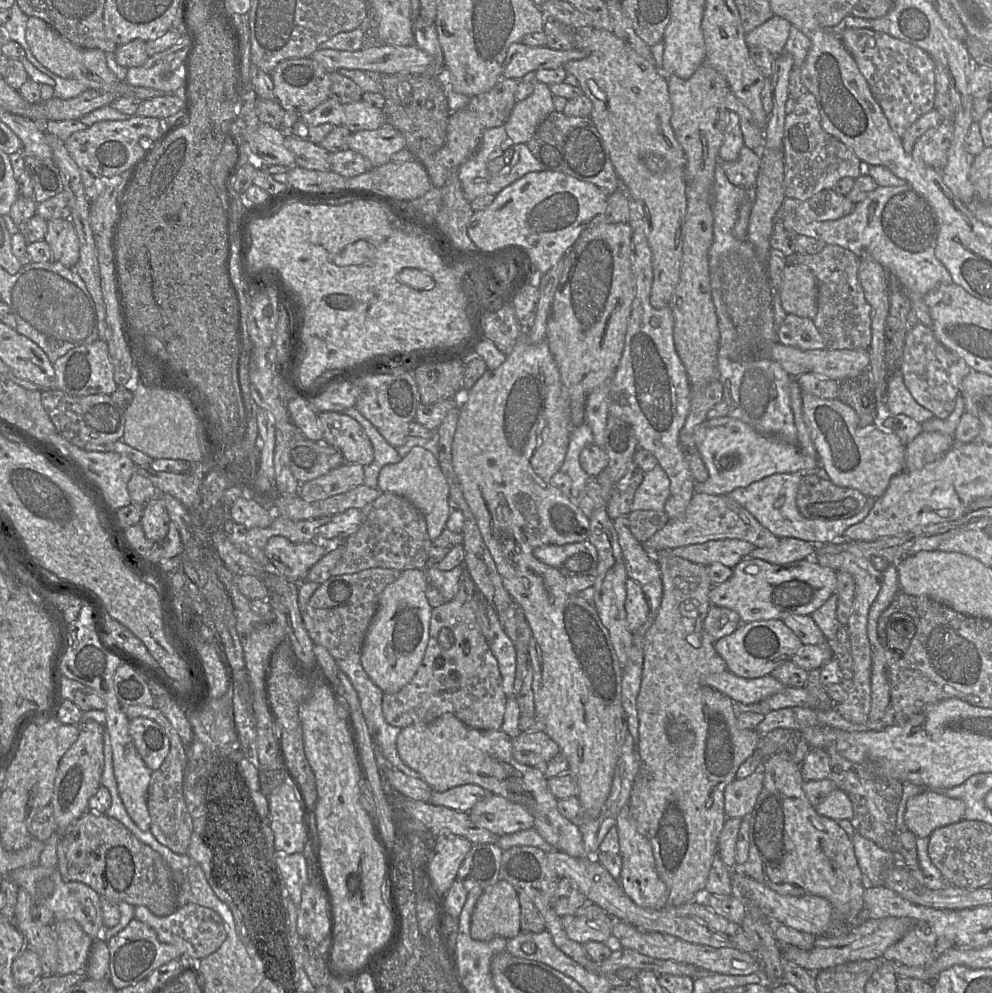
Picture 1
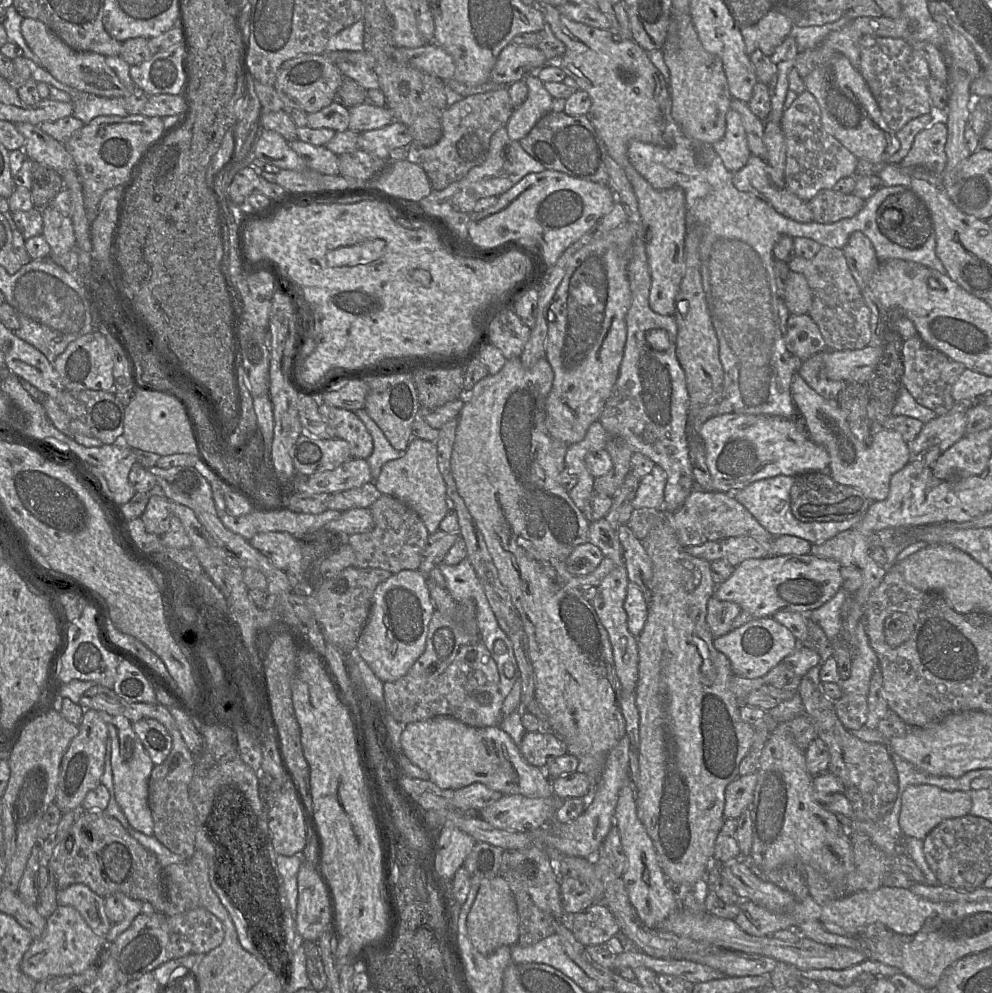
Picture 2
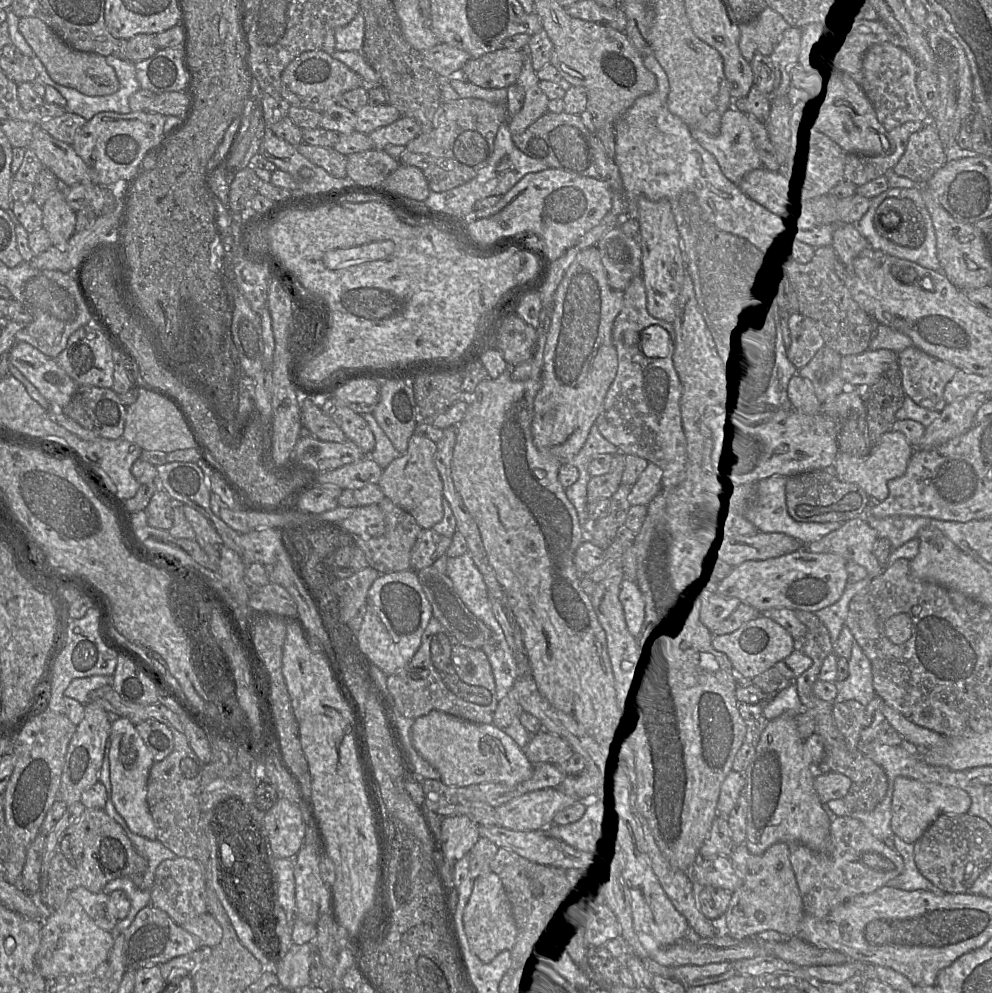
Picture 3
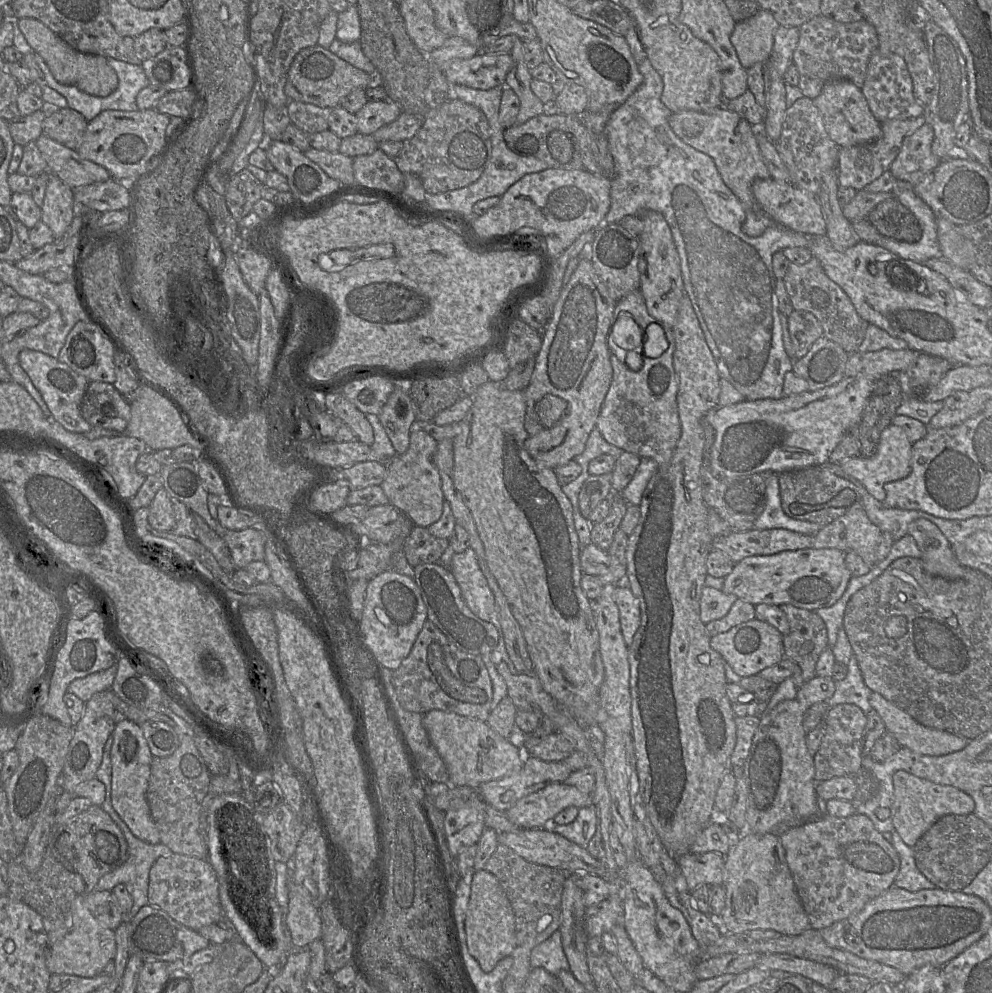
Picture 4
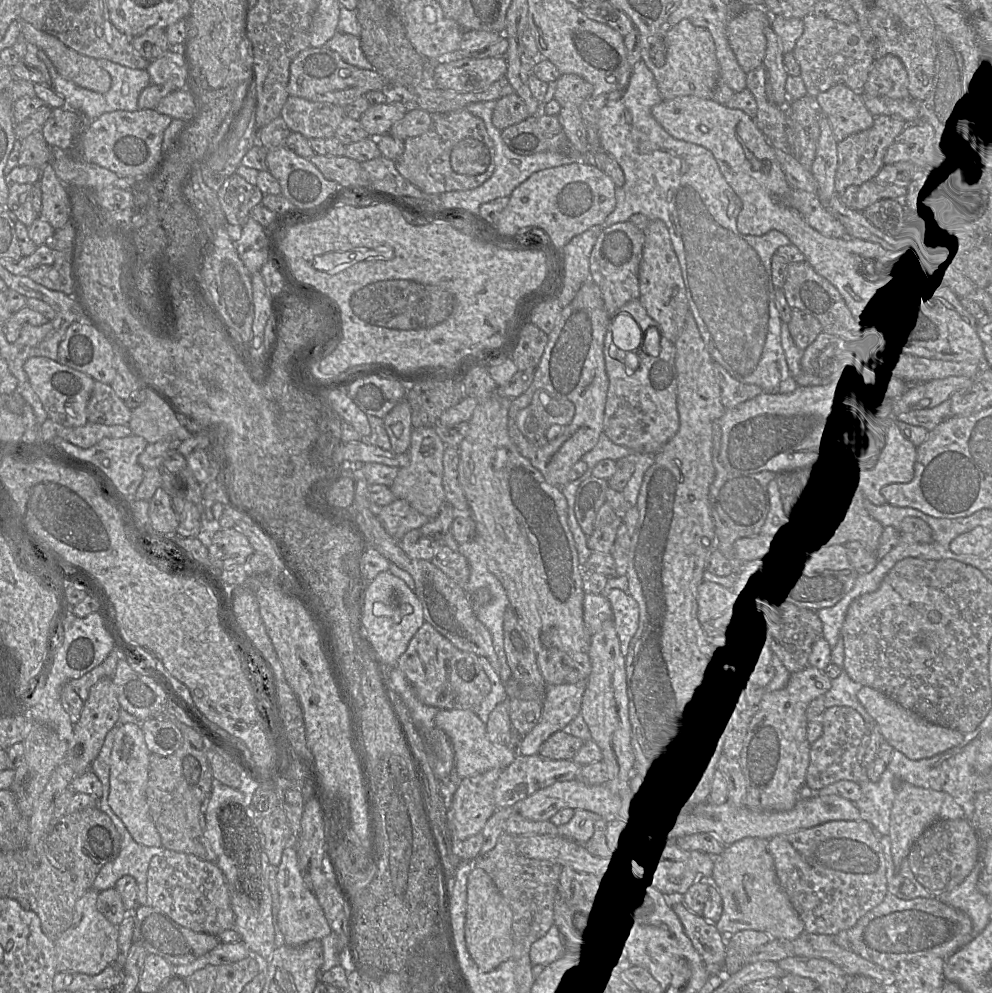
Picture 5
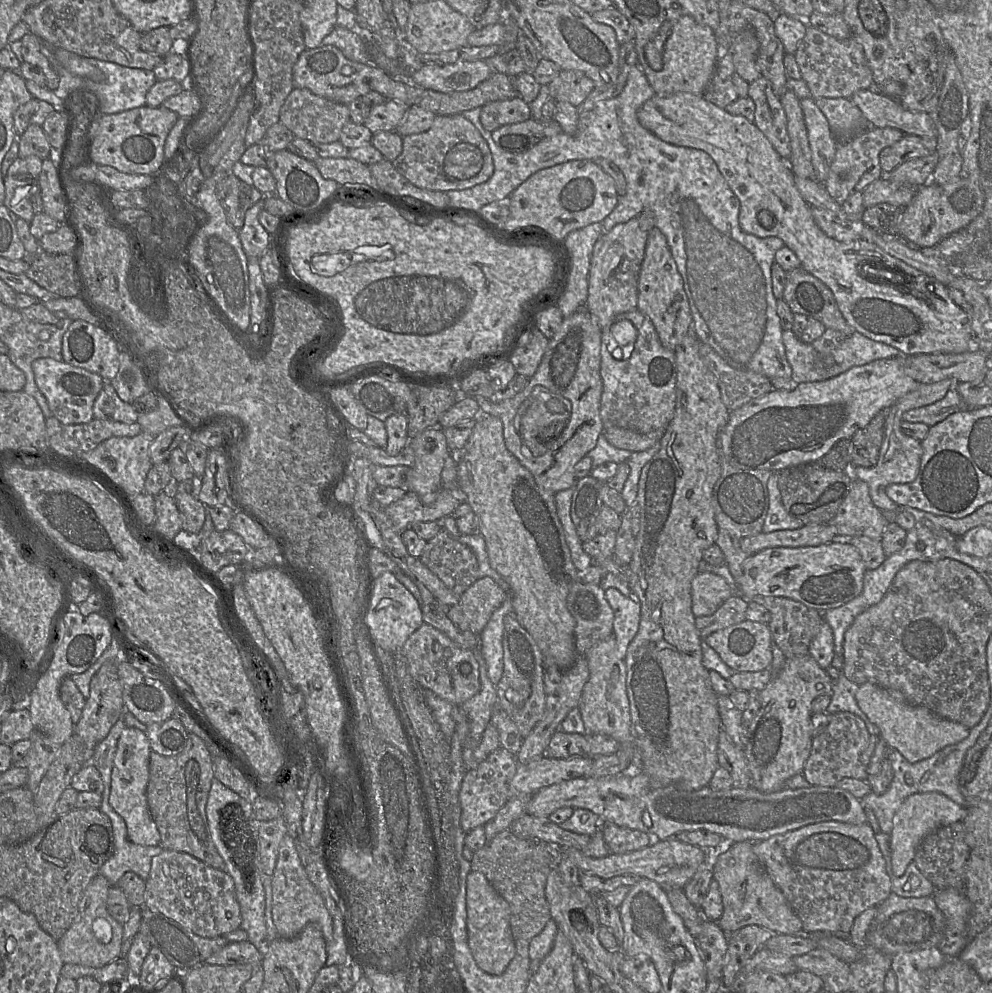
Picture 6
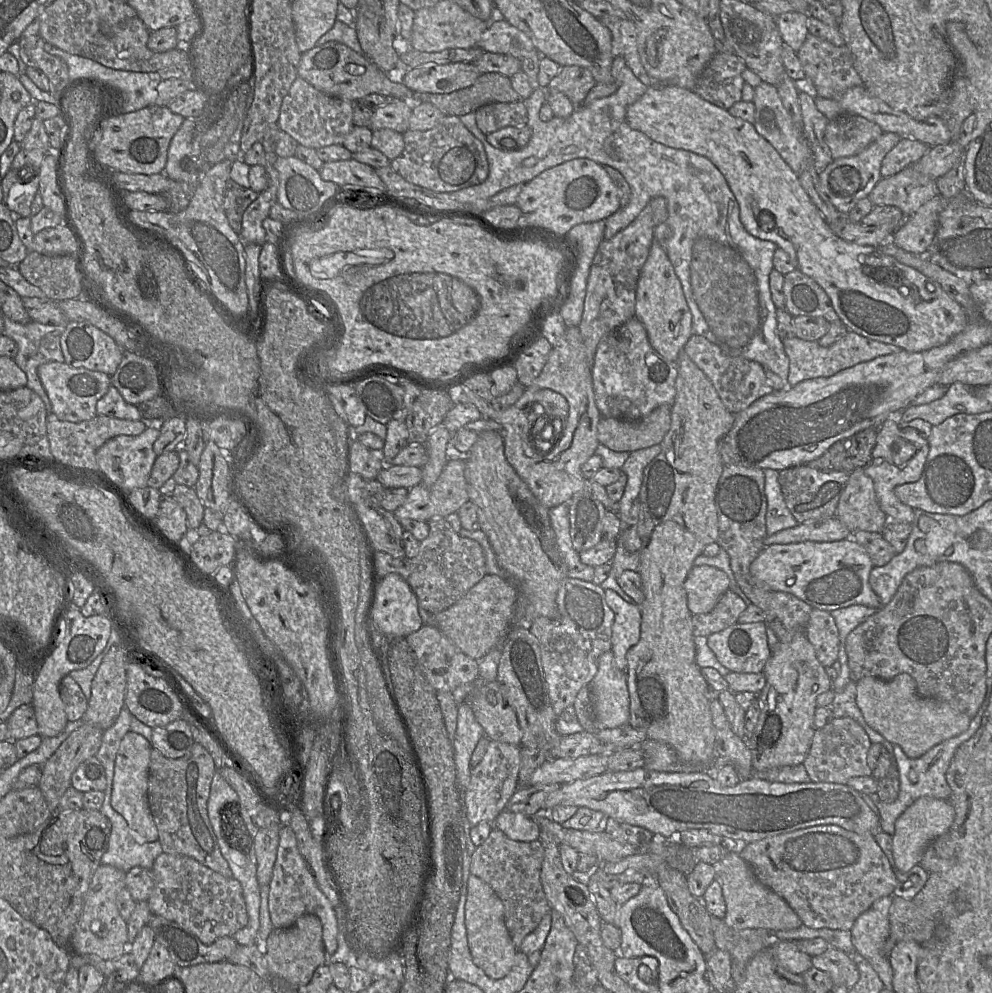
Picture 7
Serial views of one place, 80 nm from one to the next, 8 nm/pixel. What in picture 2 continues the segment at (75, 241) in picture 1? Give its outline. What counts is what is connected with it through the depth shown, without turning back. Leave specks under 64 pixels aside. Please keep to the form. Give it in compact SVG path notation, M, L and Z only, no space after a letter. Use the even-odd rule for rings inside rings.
M48 205L41 212L42 235L51 248L50 255L62 256L69 252L76 244L72 219Z

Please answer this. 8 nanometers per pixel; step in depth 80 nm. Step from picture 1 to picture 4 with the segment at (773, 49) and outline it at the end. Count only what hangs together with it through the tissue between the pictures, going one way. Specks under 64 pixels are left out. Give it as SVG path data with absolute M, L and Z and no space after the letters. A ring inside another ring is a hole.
M763 9L735 24L730 41L746 70L758 62L768 61L779 26L773 15Z

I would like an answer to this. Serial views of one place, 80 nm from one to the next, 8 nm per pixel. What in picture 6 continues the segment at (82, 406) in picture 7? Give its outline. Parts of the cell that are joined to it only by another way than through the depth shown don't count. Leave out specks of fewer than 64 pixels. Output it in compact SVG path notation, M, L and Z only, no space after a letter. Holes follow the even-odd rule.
M53 358L34 360L32 369L37 386L48 401L52 416L63 424L88 423L94 419L94 402L105 383L99 374Z

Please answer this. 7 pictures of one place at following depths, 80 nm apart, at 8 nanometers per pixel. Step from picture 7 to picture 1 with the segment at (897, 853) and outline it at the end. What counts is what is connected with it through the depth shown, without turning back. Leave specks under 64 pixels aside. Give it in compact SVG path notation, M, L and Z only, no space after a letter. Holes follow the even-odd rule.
M925 791L907 801L905 825L916 837L929 837L935 829L962 820L965 809L961 799Z

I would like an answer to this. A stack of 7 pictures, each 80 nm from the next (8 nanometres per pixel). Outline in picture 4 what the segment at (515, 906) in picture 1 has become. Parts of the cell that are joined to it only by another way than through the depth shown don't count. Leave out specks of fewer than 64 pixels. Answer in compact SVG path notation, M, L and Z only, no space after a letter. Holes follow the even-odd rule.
M485 869L473 873L465 931L469 953L486 973L492 971L500 960L511 956L516 945L515 915L511 903L497 877Z

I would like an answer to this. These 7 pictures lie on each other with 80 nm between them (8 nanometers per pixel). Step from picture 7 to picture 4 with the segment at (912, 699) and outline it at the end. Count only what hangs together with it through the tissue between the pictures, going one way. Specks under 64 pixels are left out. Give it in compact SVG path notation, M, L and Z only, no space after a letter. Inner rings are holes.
M877 692L871 693L869 703L882 718L886 731L895 737L899 746L919 755L949 754L963 749L968 742L961 736L918 723Z

